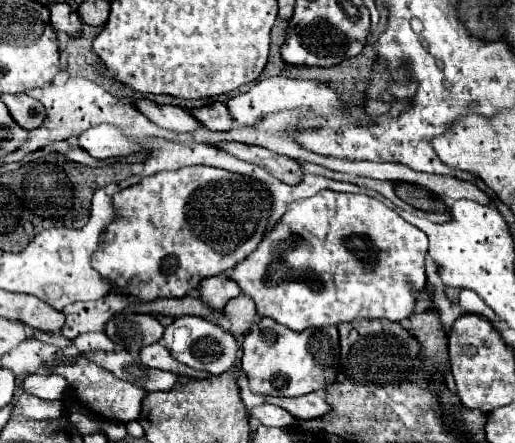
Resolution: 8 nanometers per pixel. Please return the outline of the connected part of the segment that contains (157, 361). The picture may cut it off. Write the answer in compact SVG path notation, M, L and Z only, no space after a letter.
M155 342L155 344L149 344L145 346L141 352L139 352L139 358L145 366L149 368L159 368L159 370L167 370L167 372L173 372L177 376L185 376L185 378L205 378L207 372L201 372L201 370L195 370L195 368L189 368L189 366L183 366L181 362L177 362L169 350Z

